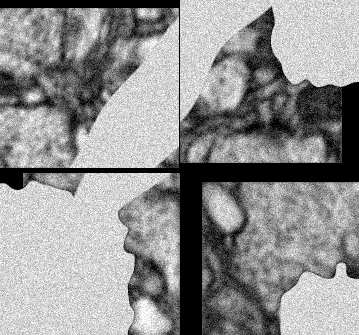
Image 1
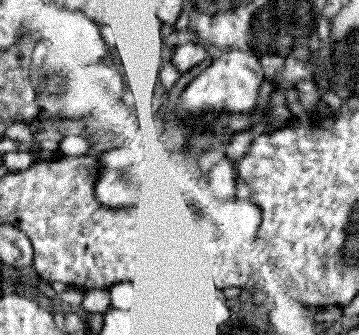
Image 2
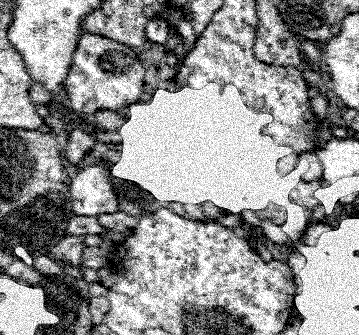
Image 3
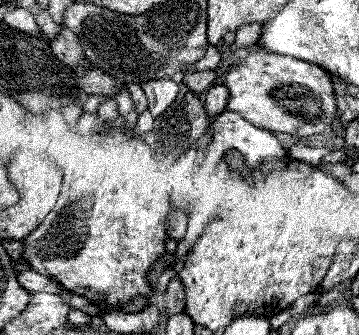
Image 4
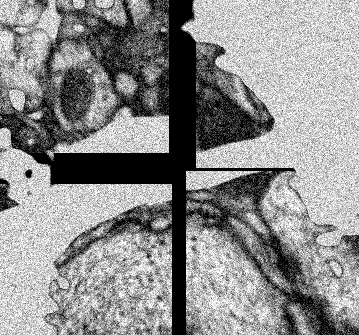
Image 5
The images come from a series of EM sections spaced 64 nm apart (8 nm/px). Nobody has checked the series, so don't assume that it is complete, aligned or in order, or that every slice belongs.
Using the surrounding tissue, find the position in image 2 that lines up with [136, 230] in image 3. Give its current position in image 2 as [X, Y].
[272, 134]

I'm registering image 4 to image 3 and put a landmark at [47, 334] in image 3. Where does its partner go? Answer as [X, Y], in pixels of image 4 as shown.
[6, 67]

